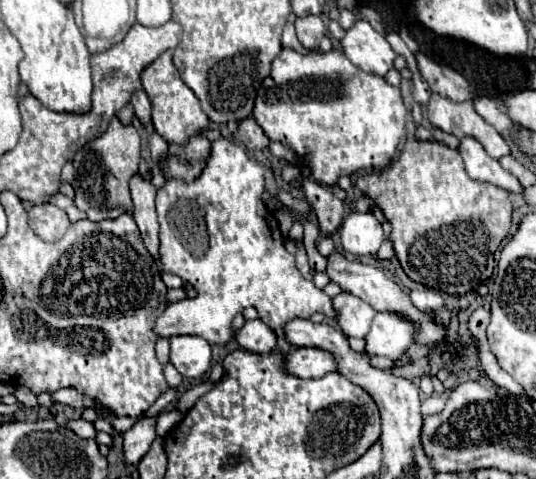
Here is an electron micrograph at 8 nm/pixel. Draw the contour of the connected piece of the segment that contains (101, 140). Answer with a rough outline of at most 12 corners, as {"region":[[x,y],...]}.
{"region":[[115,116],[75,154],[75,206],[97,222],[131,212],[139,132]]}

